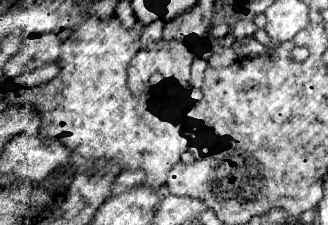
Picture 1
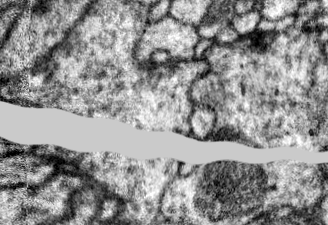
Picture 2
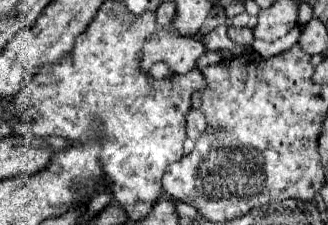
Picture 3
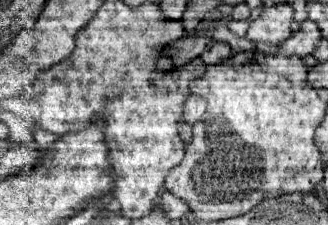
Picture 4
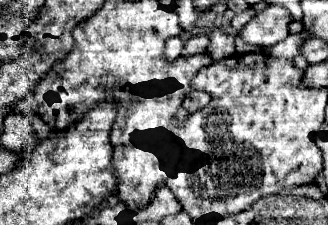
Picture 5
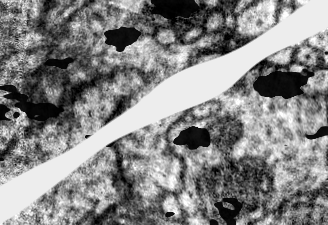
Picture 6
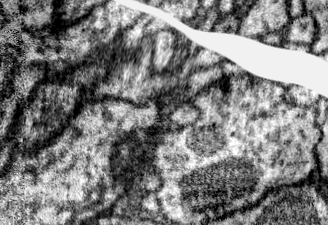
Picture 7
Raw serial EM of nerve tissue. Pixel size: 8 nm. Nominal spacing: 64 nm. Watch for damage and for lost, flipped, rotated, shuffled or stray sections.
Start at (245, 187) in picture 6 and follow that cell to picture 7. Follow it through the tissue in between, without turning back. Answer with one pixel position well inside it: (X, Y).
(246, 147)

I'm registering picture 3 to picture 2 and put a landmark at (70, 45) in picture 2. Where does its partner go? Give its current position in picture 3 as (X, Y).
(68, 59)

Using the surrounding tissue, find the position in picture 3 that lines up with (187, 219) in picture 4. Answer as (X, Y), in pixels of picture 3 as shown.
(187, 219)

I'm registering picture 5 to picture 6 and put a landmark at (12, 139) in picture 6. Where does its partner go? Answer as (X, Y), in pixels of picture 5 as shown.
(16, 146)

